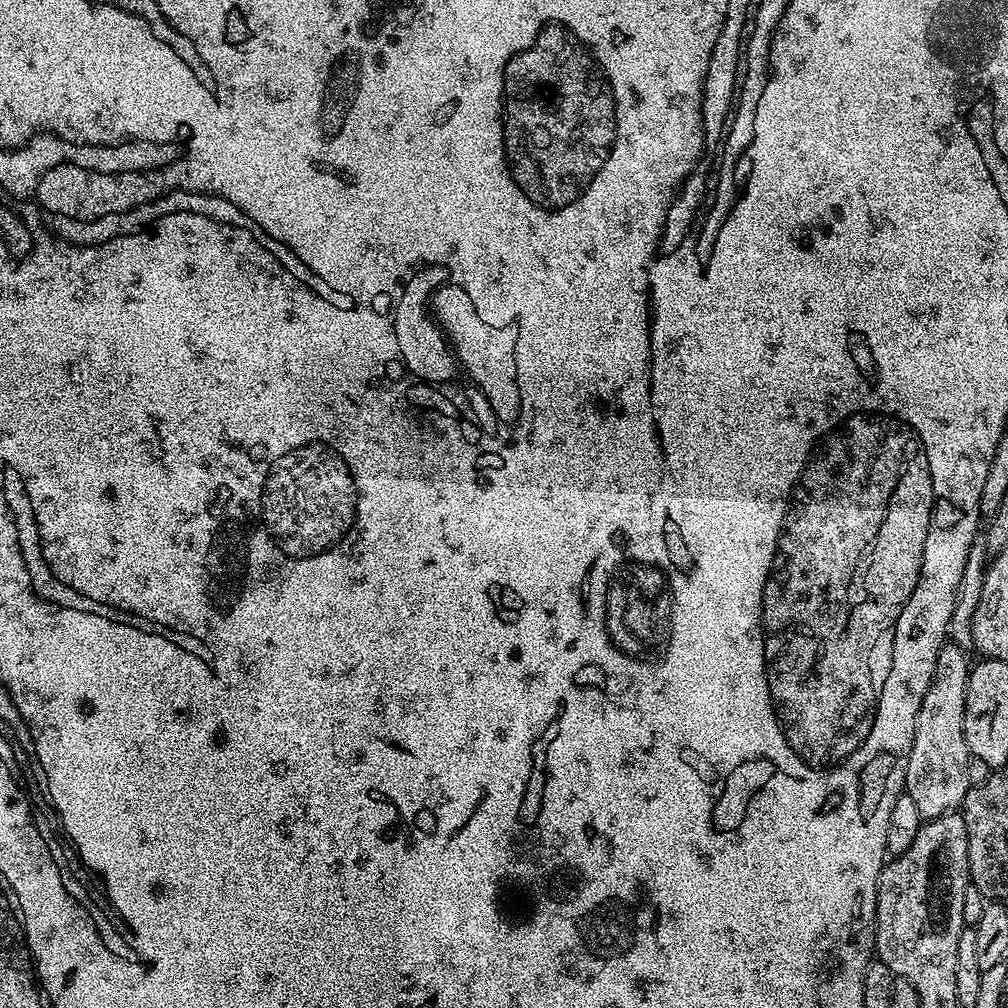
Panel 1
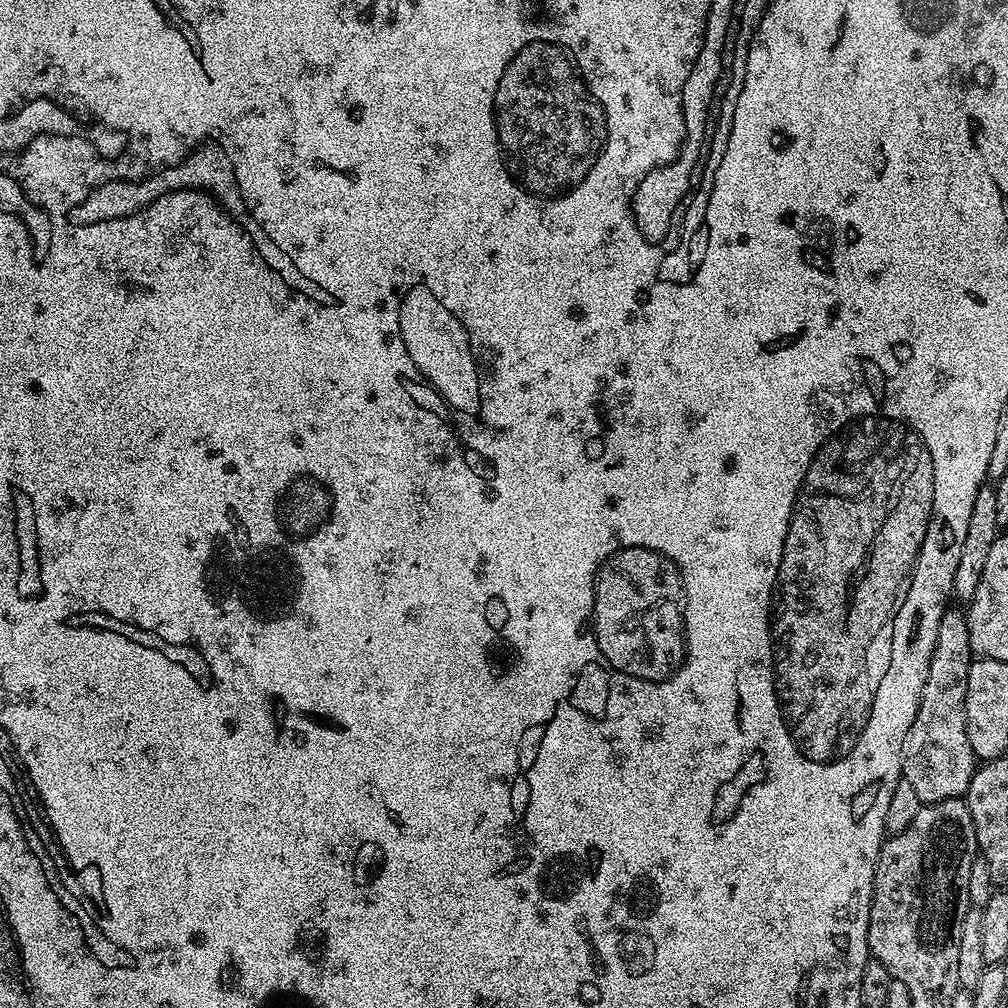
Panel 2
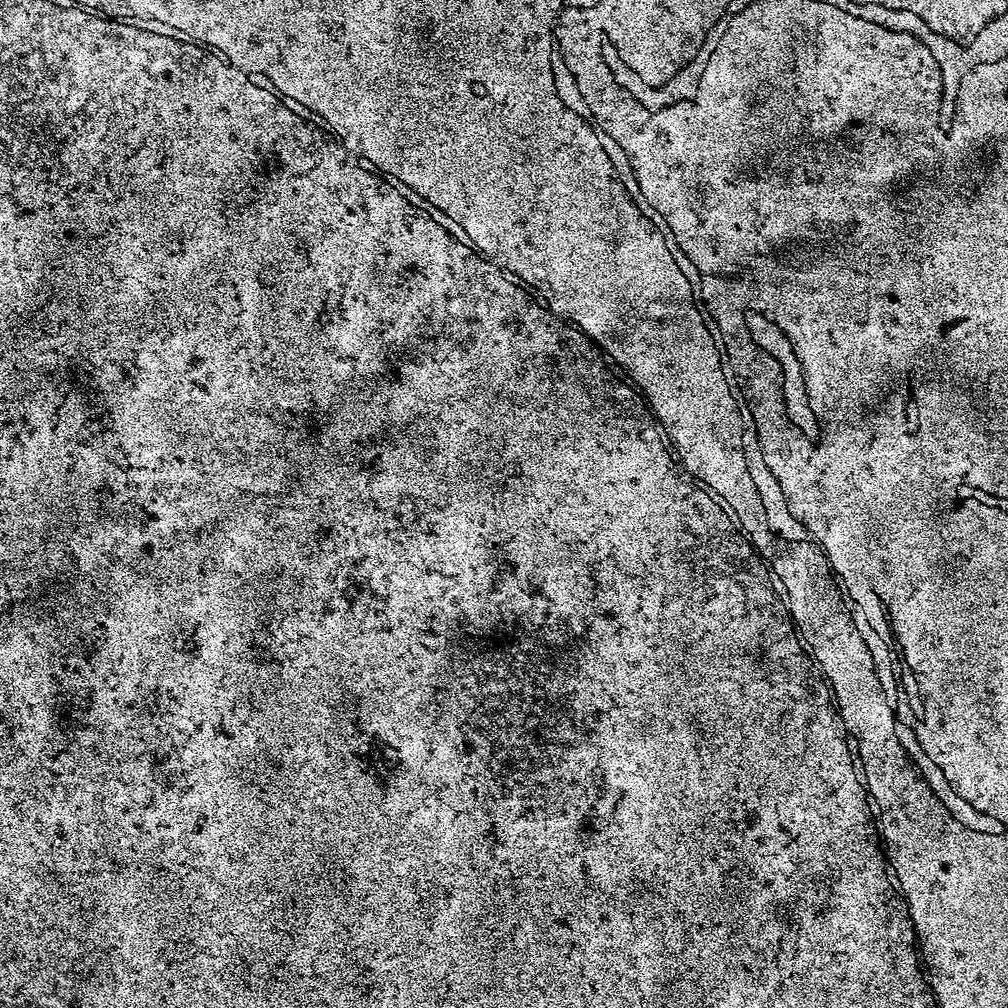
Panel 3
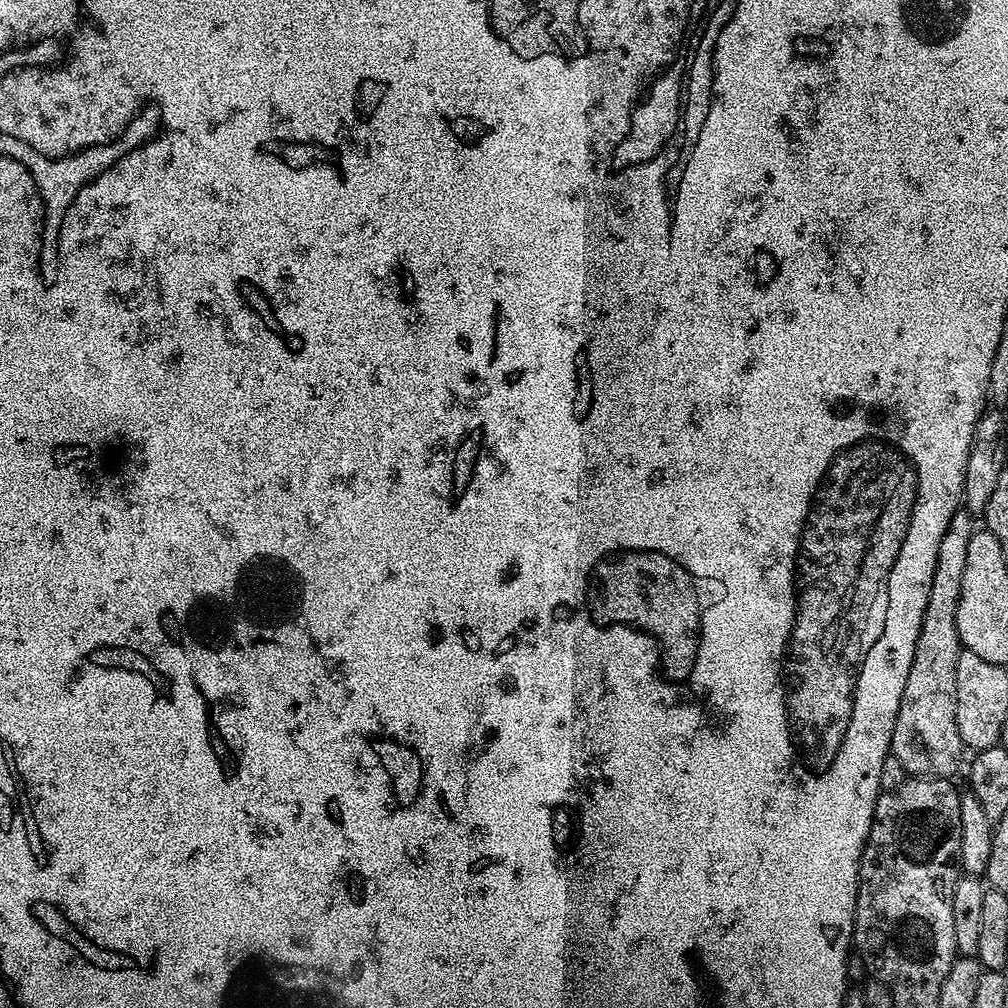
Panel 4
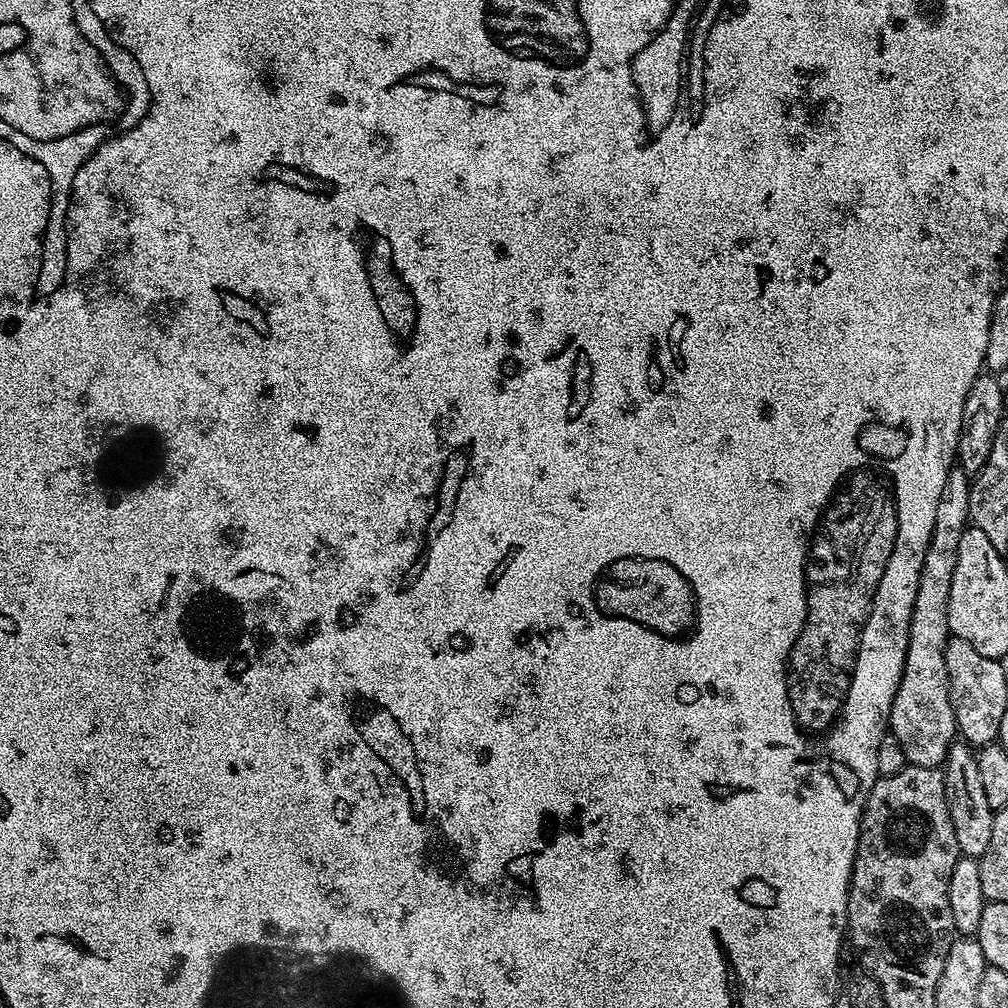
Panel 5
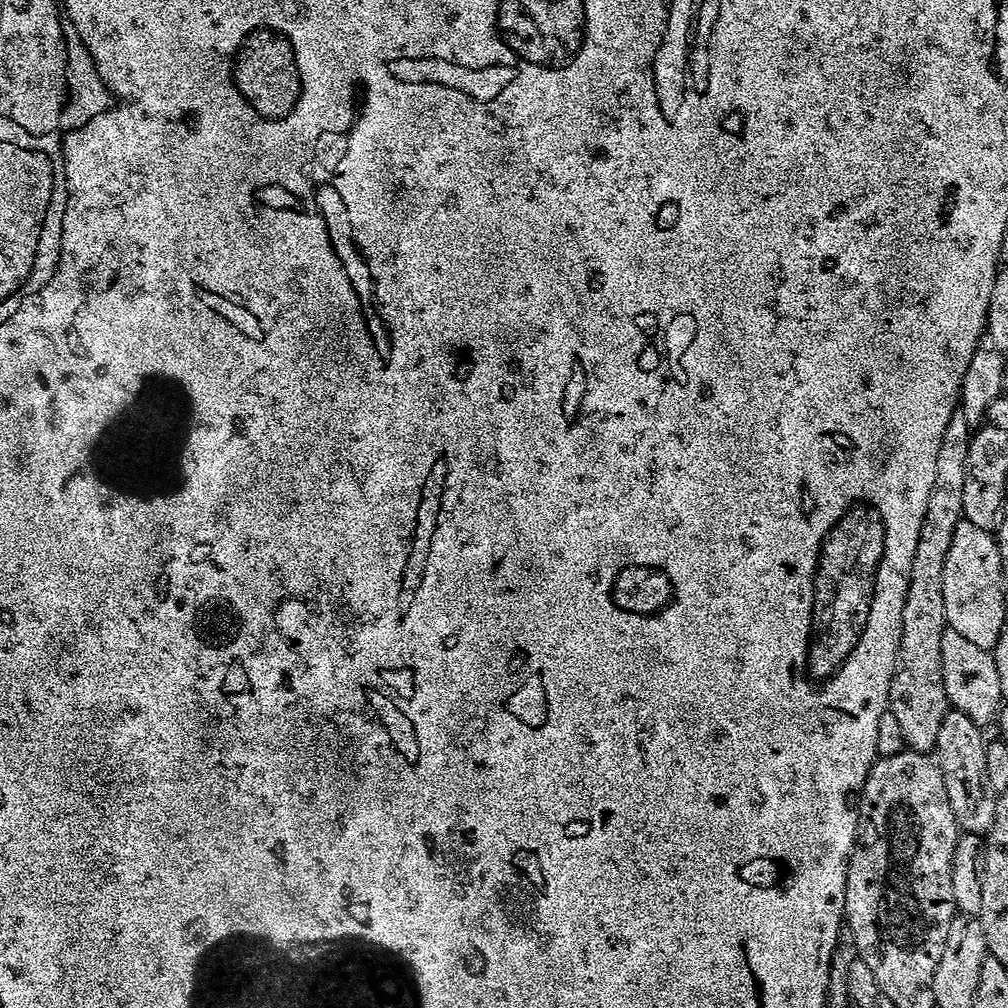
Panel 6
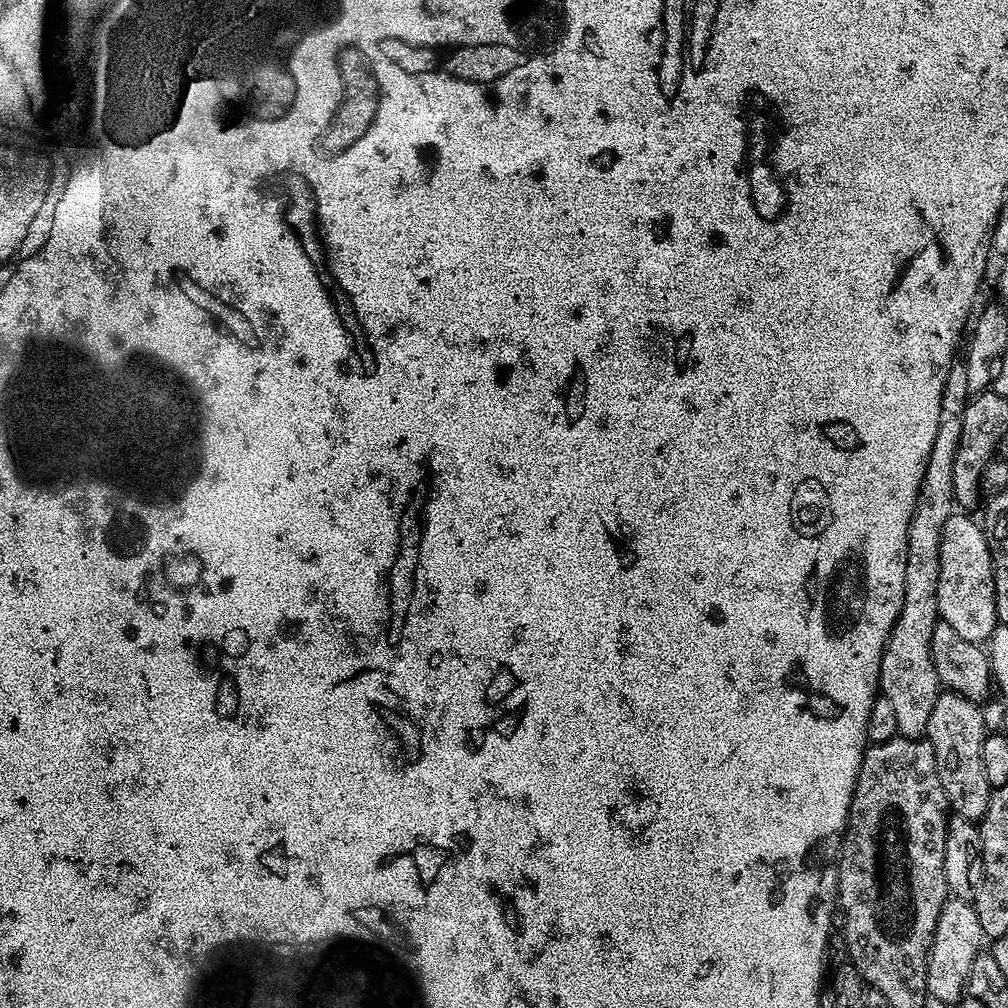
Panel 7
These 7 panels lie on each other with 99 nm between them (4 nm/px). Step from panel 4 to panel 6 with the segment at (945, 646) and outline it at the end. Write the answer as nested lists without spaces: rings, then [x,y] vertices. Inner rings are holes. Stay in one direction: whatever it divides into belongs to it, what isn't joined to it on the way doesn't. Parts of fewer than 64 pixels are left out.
[[[957,410],[942,434],[938,463],[934,470],[934,490],[926,502],[918,547],[914,549],[914,566],[910,566],[910,582],[906,606],[902,610],[902,638],[896,655],[896,669],[890,682],[888,711],[902,730],[905,745],[913,752],[931,753],[938,742],[942,718],[950,711],[946,690],[942,686],[942,634],[946,627],[946,606],[942,602],[942,566],[950,554],[954,526],[962,519],[962,486],[966,482],[966,454],[972,432],[961,411]]]

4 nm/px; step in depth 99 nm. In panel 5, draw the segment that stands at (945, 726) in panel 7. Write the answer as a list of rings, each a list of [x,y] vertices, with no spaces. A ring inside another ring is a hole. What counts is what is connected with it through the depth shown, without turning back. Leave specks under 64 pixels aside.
[[[953,742],[948,751],[948,758],[942,765],[946,806],[950,810],[950,822],[954,822],[956,847],[960,856],[973,858],[986,854],[986,846],[990,846],[990,833],[994,830],[994,810],[990,802],[986,802],[976,757],[973,745],[967,742]]]

